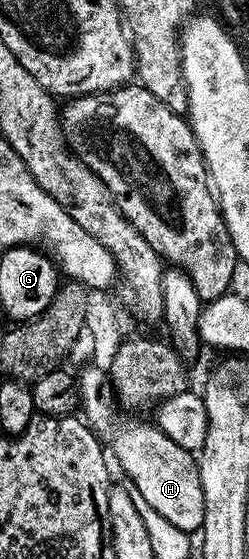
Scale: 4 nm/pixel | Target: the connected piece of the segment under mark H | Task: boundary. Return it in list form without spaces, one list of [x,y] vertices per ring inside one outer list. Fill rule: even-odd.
[[[95,363],[84,366],[77,375],[79,381],[79,399],[80,408],[89,428],[95,432],[100,439],[100,442],[108,445],[112,458],[117,459],[120,467],[127,473],[128,477],[135,482],[134,490],[138,498],[146,501],[146,504],[151,508],[157,510],[161,517],[169,521],[171,525],[181,529],[187,534],[194,534],[198,532],[204,523],[205,515],[205,499],[204,489],[201,488],[201,479],[199,473],[198,460],[196,456],[183,447],[179,447],[165,435],[162,430],[152,422],[143,423],[139,419],[121,419],[119,420],[119,413],[115,410],[117,408],[117,401],[114,394],[109,391],[101,393],[101,388],[106,388],[107,373],[97,366]]]

